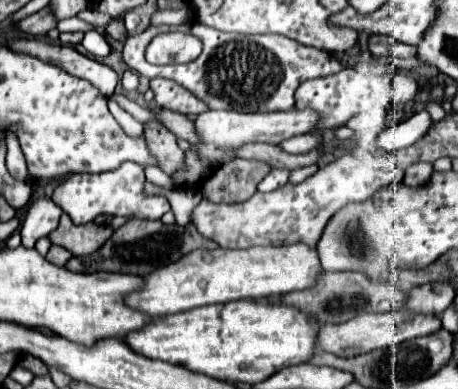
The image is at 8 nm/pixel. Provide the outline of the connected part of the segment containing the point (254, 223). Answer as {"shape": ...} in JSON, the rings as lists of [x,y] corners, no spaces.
{"shape":[[[356,146],[336,162],[320,168],[302,184],[286,184],[270,194],[256,192],[250,200],[240,204],[212,204],[202,200],[194,212],[192,222],[198,232],[214,240],[222,248],[250,248],[250,246],[280,246],[304,242],[316,246],[330,216],[350,202],[366,202],[386,184],[402,182],[404,172],[392,162],[388,152],[370,154]]]}

